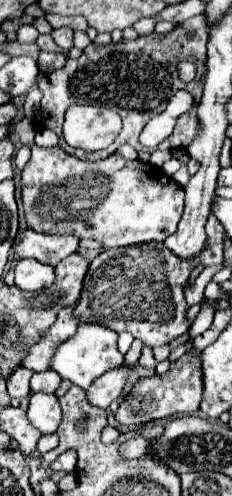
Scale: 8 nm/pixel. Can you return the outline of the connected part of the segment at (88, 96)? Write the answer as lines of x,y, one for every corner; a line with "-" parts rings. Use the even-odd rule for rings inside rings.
194,16
166,34
152,32
148,36
140,36
136,40
120,40
116,44
114,42
90,44
84,48
78,60
68,60
64,68
38,78
42,102
36,114
36,124
38,128
54,130
60,136
64,124
64,112
70,104
80,102
80,104
104,106
120,114
124,122
122,132
112,142
112,146
104,150
104,156
114,154
120,144
130,144
138,152
142,152
144,146
138,142
140,130
148,124
150,118
154,118
166,108
170,96
176,90
186,88
188,92
194,94
196,102
200,102
204,90
202,76
206,74
206,42
208,42
206,18
-
178,62
194,62
198,66
198,76
188,84
182,82
178,78

